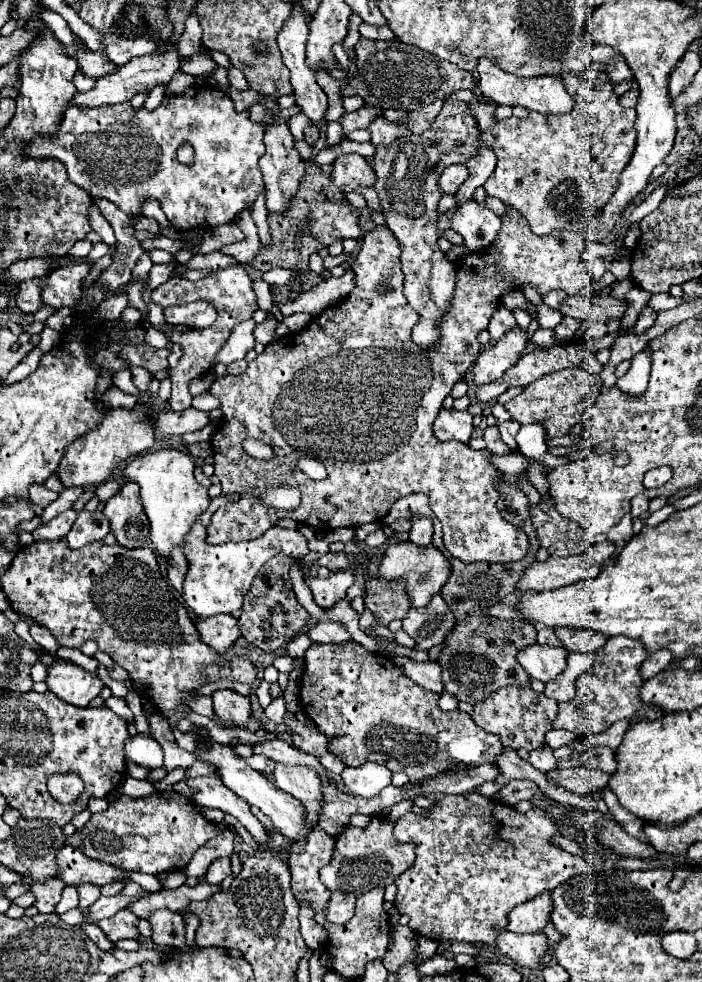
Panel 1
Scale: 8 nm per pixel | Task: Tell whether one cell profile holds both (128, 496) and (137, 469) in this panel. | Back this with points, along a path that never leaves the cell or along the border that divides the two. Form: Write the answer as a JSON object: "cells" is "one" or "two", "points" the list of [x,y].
{"cells":"two","points":[[123,483],[135,482],[140,487],[139,493],[142,508],[144,509],[144,514],[148,517],[150,525],[149,535],[152,547]]}

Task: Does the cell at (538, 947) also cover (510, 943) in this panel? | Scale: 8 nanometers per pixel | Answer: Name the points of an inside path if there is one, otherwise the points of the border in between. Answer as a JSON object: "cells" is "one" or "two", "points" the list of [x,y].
{"cells":"one","points":[[538,946]]}

